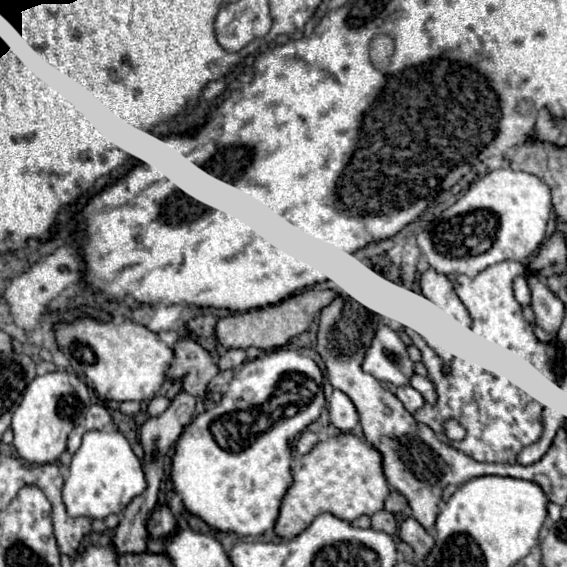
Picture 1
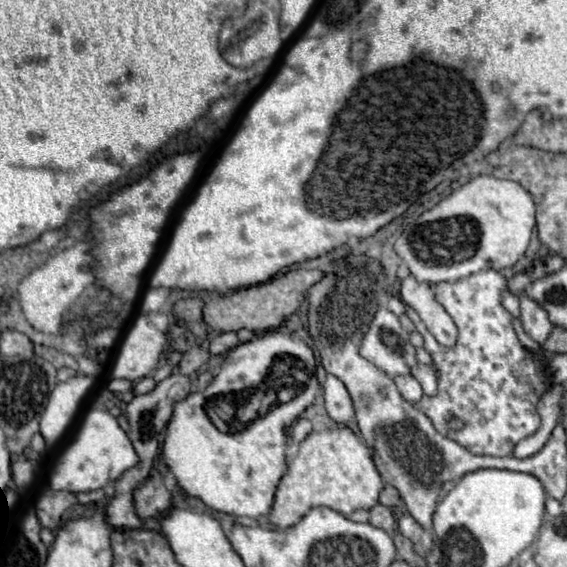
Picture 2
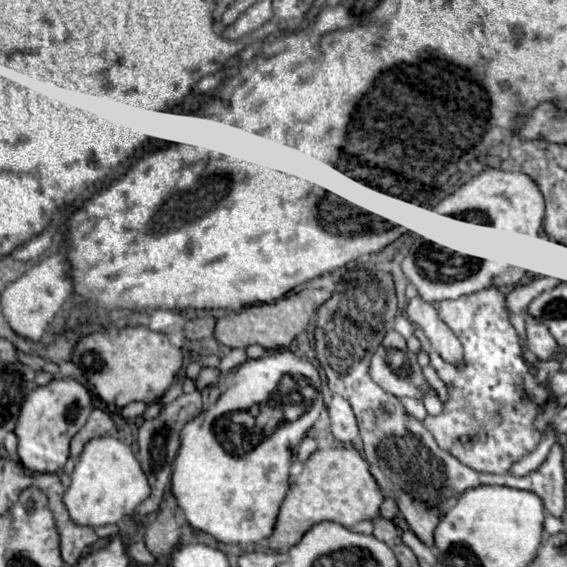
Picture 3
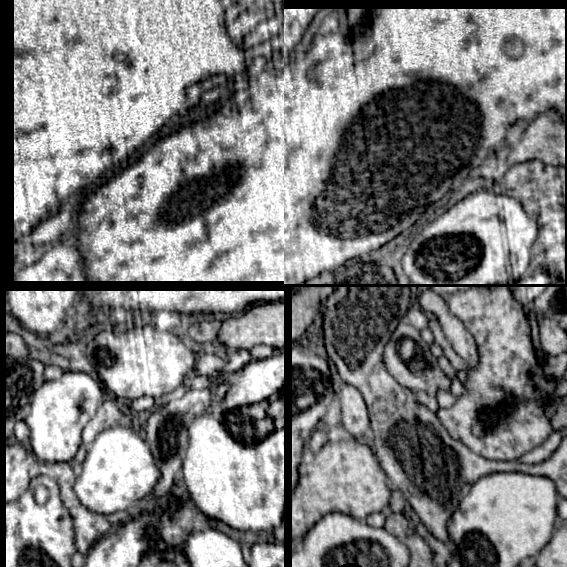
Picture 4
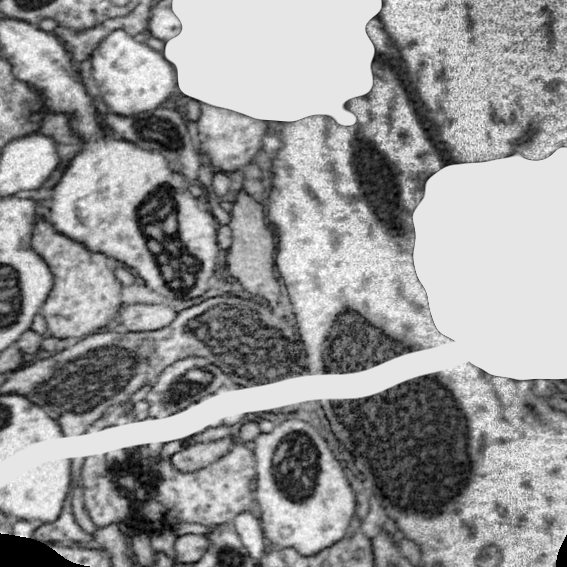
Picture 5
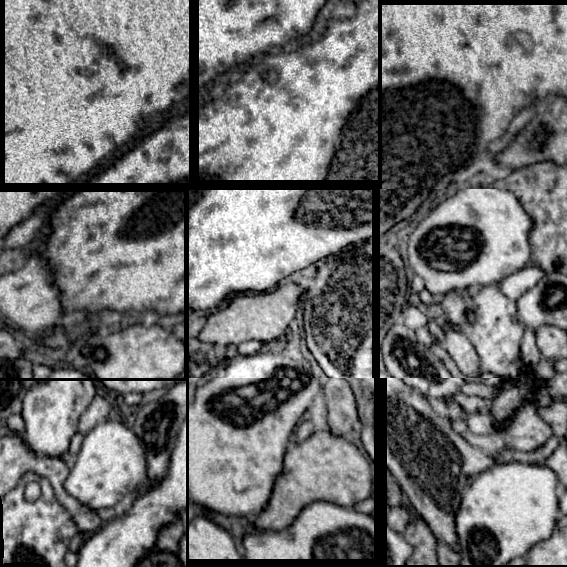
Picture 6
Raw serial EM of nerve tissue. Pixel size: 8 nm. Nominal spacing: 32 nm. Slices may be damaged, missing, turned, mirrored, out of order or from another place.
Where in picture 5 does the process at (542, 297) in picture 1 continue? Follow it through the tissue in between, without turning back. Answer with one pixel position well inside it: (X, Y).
(189, 549)

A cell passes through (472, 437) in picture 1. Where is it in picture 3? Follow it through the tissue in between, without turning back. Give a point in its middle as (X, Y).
(495, 399)

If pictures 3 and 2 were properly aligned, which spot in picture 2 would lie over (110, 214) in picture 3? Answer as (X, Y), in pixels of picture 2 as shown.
(130, 212)

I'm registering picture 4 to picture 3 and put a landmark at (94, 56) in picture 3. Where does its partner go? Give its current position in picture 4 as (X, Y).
(105, 58)

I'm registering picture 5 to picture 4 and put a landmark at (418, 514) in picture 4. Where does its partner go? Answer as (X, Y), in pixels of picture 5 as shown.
(36, 364)

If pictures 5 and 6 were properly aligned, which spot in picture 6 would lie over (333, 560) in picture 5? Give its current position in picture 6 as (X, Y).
(538, 196)

